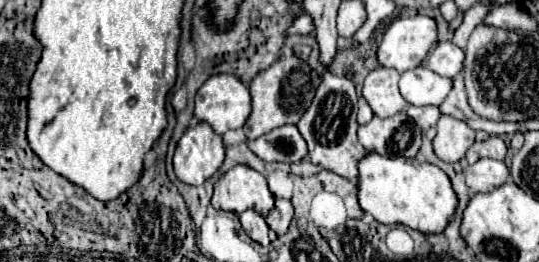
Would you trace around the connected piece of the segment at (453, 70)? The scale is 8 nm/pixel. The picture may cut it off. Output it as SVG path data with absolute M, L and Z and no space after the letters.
M441 41L427 57L427 67L443 77L455 79L463 71L463 59L465 59L463 49L459 49L451 41Z

